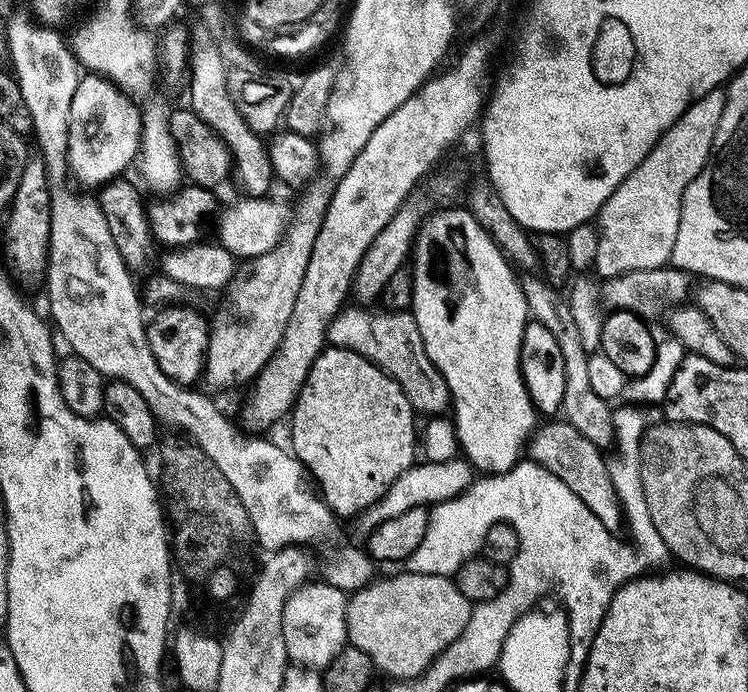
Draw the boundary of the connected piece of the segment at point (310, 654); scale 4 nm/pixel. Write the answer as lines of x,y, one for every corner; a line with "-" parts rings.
305,582
293,588
282,610
282,630
288,659
301,668
323,670
348,644
346,606
348,596
342,590
323,582

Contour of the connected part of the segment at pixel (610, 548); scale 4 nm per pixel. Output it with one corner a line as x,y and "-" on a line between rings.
521,462
509,472
477,477
462,495
433,505
428,513
426,534
418,544
418,549
404,561
405,571
435,576
454,574
460,565
458,540
472,539
474,524
491,526
499,523
508,524
516,531
520,539
520,549
507,569
508,582
502,591
493,600
477,603
472,611
476,616
496,616
492,624
504,624
504,620
515,622
529,613
532,604
542,604
542,596
546,596
546,590
564,594
566,620
570,622
572,634
569,664
576,664
576,668
584,668
584,663
588,661
588,647
592,645
592,639
600,629
600,623
614,594
637,575
636,556
619,540
619,535
608,531
607,526
584,505
584,500
578,498
578,494
574,494
574,490
570,490
566,482
562,482
562,478
558,478
541,464

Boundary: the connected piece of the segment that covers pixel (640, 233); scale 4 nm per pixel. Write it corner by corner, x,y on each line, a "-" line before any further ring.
717,90
698,98
656,139
646,158
642,158
634,171
616,187
614,194
606,198
594,220
598,234
594,265
597,277
663,268
671,261
674,242
678,238
684,192
706,166
723,109
723,91

